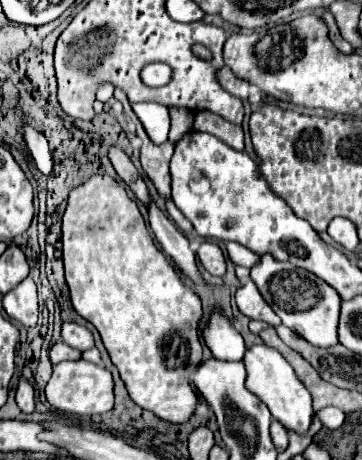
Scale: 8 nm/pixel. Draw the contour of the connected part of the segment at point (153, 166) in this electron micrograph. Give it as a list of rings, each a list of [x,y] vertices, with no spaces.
[[[134,119],[134,123],[138,127],[138,137],[142,139],[142,147],[140,147],[142,169],[146,171],[146,175],[154,183],[156,191],[160,193],[160,197],[164,201],[170,201],[170,173],[168,173],[168,163],[170,163],[174,145],[170,141],[166,141],[162,145],[154,145],[148,139],[148,135],[144,133],[144,129],[138,123],[138,119]]]

